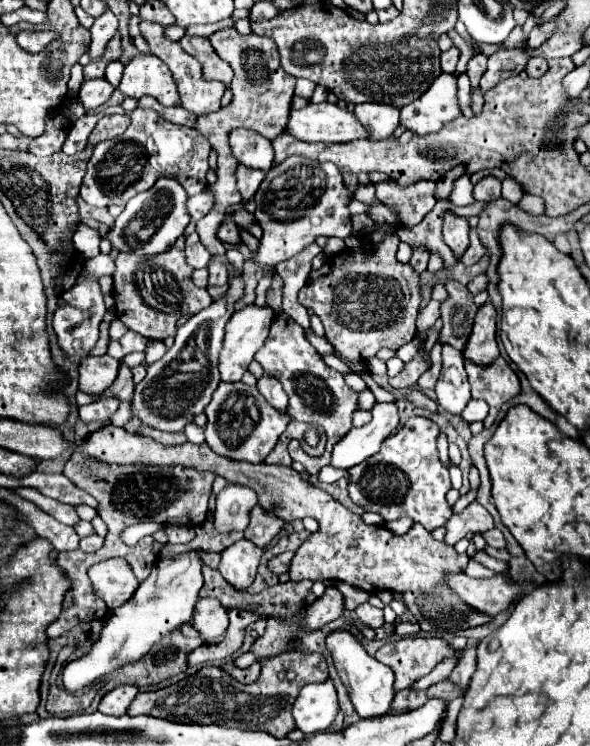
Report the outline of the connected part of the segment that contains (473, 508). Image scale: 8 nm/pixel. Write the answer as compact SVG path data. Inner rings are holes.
M472 502L460 514L452 514L452 518L448 520L448 524L444 528L446 528L444 544L454 546L468 532L474 532L474 534L486 532L486 530L492 530L494 524L492 524L492 518L490 518L488 510L482 504Z

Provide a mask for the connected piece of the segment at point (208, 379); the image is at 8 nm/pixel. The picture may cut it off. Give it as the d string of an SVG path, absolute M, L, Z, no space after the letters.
M230 248L226 258L234 266L234 278L226 294L214 300L208 308L194 314L184 326L178 328L174 346L168 348L168 352L158 362L148 366L146 378L136 386L136 392L132 396L132 410L146 426L164 432L184 430L184 426L192 422L196 414L204 412L206 404L210 404L214 388L218 388L220 382L218 352L222 350L224 326L234 314L234 304L244 296L244 282L242 282L244 258L236 248Z

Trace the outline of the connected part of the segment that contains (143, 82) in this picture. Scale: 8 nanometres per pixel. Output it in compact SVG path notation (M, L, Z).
M138 56L126 68L118 88L124 96L152 96L162 106L180 106L178 88L168 66L156 56Z

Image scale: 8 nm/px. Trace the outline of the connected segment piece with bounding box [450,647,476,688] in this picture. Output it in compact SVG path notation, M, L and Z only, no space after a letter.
M476 647L468 648L466 654L462 656L462 660L458 662L458 666L454 668L450 680L460 684L460 686L468 686L472 674L474 674L474 668L476 668Z

